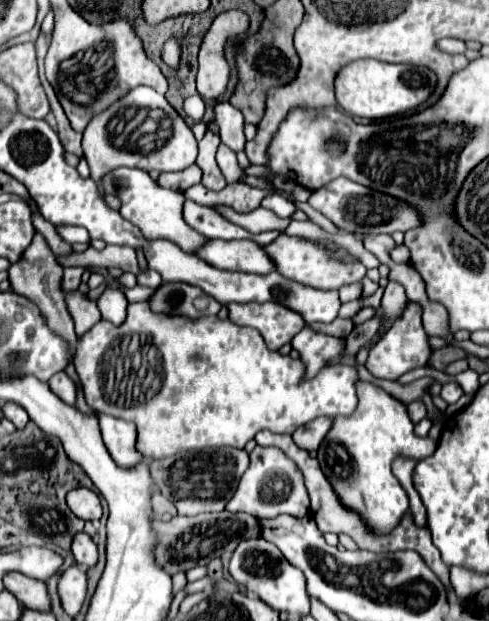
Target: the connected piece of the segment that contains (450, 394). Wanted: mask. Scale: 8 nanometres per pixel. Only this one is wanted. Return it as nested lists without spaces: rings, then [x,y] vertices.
[[[447,382],[447,384],[443,384],[443,388],[441,388],[441,398],[443,398],[447,404],[455,404],[461,396],[463,396],[463,388],[461,388],[457,382]]]

